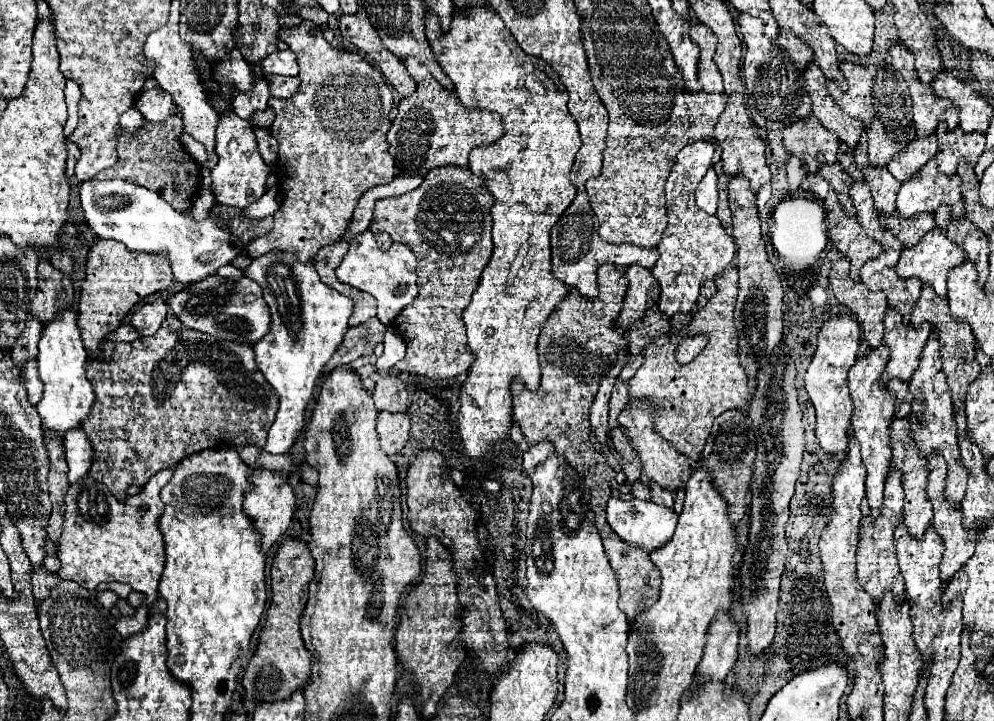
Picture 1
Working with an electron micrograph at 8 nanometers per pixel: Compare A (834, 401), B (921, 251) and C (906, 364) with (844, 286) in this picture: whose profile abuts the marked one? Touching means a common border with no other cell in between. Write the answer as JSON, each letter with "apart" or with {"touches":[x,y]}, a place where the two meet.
{"A":{"touches":[858,323]},"B":"apart","C":{"touches":[883,323]}}

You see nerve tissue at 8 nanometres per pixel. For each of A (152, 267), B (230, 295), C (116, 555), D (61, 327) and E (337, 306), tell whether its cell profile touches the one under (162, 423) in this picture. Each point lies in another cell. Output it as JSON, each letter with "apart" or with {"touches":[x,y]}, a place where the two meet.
{"A":{"touches":[94,357]},"B":{"touches":[208,333]},"C":{"touches":[107,488]},"D":{"touches":[92,389]},"E":{"touches":[273,390]}}

